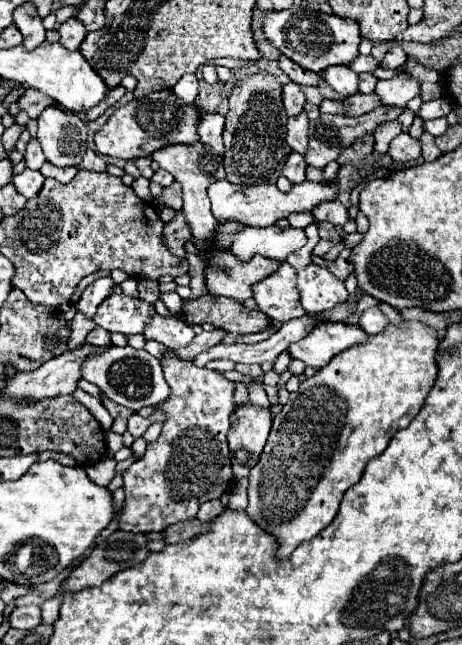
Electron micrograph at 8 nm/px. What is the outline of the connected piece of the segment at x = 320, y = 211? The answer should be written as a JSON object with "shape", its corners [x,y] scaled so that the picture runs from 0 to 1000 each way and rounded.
{"shape":[[[719,310],[719,313],[697,313],[680,322],[680,338],[684,341],[701,341],[701,344],[714,344],[723,350],[745,350],[758,335],[753,335],[753,322],[736,313],[736,310]]]}

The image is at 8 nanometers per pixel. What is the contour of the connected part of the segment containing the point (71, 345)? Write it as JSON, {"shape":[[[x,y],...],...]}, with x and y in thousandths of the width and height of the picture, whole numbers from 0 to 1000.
{"shape":[[[165,484],[160,496],[152,499],[152,530],[147,530],[147,543],[169,543],[169,536],[186,533],[186,521],[203,512],[203,499],[195,493],[186,493],[177,484]]]}

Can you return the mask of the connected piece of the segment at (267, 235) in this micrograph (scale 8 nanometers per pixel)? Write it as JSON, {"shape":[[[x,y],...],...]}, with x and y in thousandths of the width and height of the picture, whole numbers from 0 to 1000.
{"shape":[[[532,353],[519,363],[506,366],[506,375],[498,381],[498,391],[519,400],[524,406],[541,403],[554,394],[567,394],[576,400],[593,400],[602,406],[619,403],[628,391],[649,388],[667,375],[654,353]]]}

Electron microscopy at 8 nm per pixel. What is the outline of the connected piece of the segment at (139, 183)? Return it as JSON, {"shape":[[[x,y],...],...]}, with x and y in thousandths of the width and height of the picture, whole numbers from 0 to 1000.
{"shape":[[[303,273],[299,279],[290,279],[290,285],[286,285],[294,304],[307,307],[312,313],[329,313],[329,301],[325,301],[325,295],[320,295],[320,285],[325,285],[325,279],[316,279],[316,276],[307,276],[307,273]]]}

